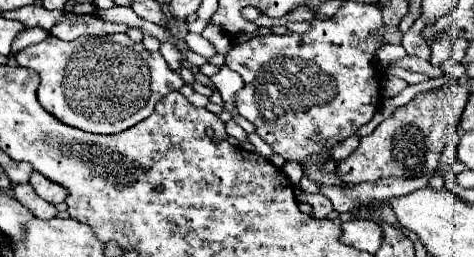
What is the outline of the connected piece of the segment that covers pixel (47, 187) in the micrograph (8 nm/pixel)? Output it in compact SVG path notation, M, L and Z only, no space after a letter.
M36 171L30 175L30 181L28 181L28 183L30 183L32 189L36 191L36 195L40 195L42 199L46 199L46 201L52 203L52 205L62 203L62 201L66 199L66 195L68 195L64 187L58 187L56 183L44 179L44 175L40 175L40 173L36 173Z

